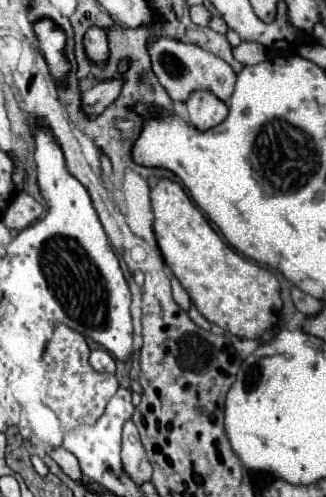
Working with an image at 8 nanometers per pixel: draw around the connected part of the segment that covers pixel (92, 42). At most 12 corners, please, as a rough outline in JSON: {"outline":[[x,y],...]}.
{"outline":[[91,26],[83,36],[85,54],[105,66],[109,38],[101,26]]}

